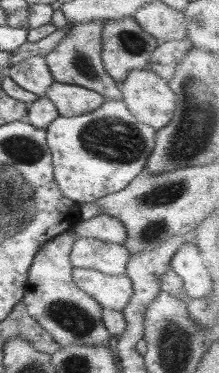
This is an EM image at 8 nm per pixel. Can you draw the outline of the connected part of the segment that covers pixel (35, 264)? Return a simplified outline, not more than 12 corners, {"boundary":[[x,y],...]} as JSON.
{"boundary":[[77,235],[46,241],[23,300],[60,347],[109,347],[103,308],[78,288]]}

